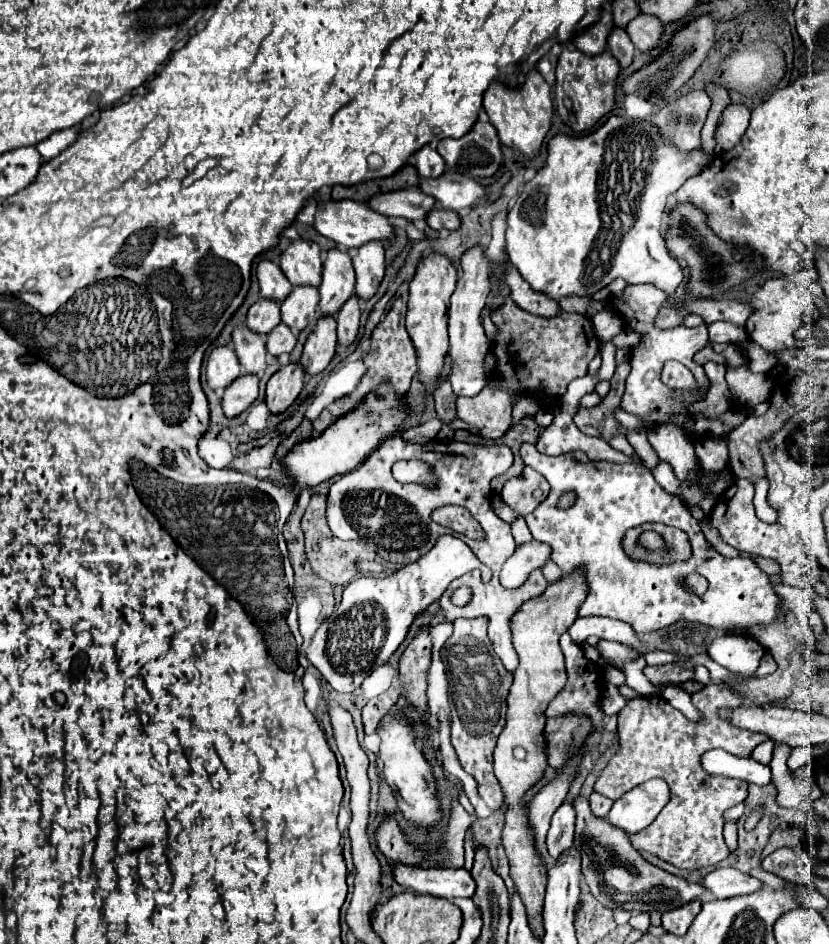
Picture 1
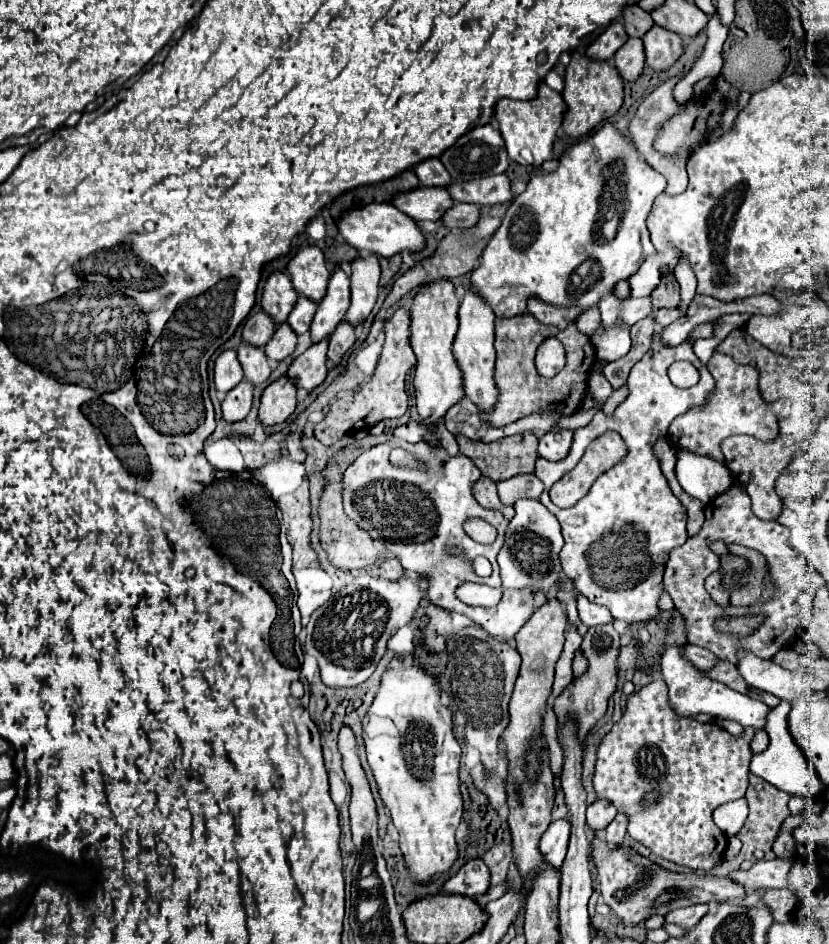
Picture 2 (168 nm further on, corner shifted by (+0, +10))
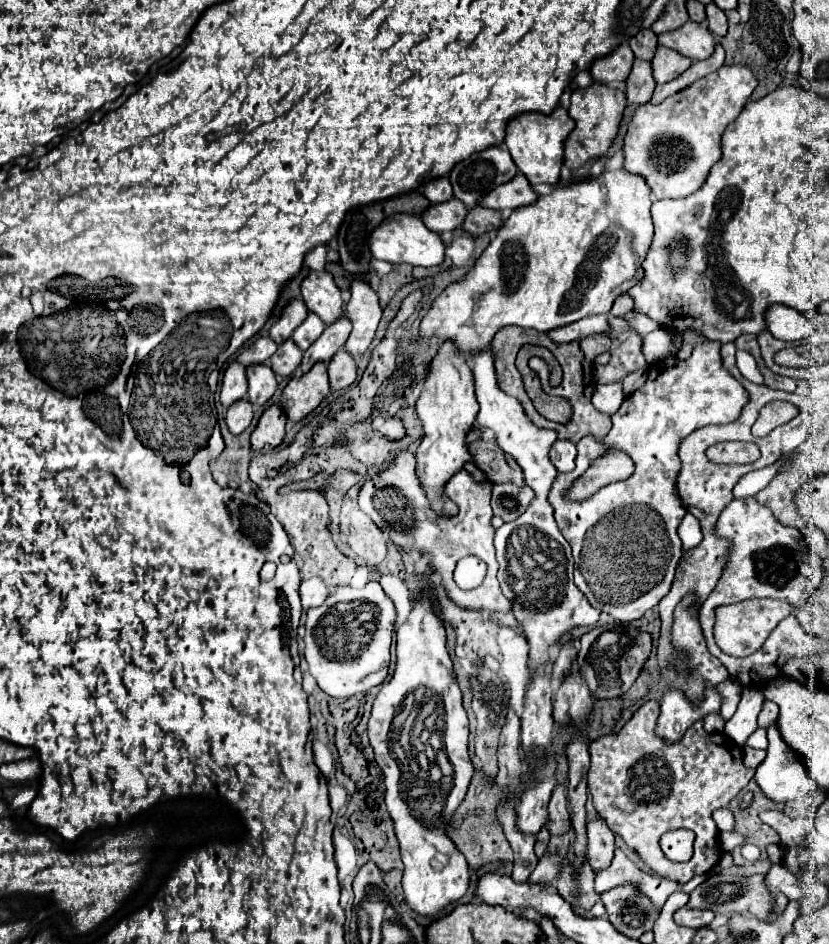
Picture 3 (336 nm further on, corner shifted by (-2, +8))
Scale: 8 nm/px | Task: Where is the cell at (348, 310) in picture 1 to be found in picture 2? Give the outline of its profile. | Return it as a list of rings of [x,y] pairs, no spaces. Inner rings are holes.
[[[346,320],[340,322],[340,326],[332,332],[332,338],[330,338],[328,360],[332,364],[338,364],[354,342],[356,342],[356,328],[350,322],[346,322]]]

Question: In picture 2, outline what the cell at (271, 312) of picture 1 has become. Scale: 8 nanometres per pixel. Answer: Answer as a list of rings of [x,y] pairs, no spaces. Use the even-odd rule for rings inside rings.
[[[256,312],[252,316],[246,318],[244,322],[244,328],[242,328],[242,338],[248,342],[248,344],[254,344],[254,346],[264,346],[272,334],[276,330],[276,324],[274,324],[274,318],[266,312]]]

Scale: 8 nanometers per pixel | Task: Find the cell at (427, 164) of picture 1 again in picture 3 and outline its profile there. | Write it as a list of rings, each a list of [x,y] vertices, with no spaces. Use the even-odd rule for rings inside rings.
[[[444,176],[444,178],[430,180],[428,184],[424,184],[422,194],[430,200],[430,204],[448,202],[448,200],[452,198],[452,186],[450,186],[450,180],[448,180],[446,176]]]

